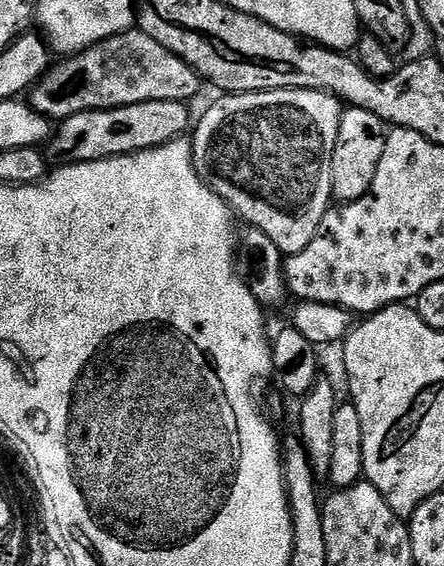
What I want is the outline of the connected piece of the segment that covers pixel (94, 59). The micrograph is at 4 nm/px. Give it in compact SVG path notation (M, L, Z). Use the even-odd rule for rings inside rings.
M133 28L87 46L71 56L61 57L32 87L30 105L50 119L63 120L78 112L126 108L130 104L146 104L150 100L174 100L188 104L200 86L200 75L186 64L186 60L162 48L162 44L146 36L146 32Z

